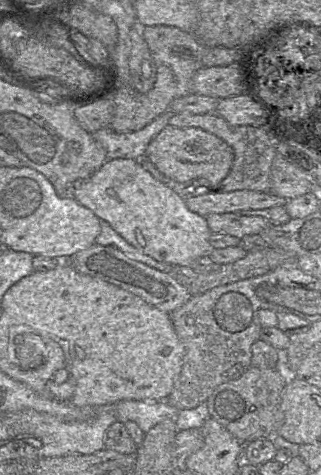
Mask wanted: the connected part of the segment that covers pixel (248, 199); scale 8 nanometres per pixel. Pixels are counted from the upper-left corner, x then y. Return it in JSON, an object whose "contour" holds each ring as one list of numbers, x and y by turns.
{"contour":[[233,191,208,192,185,200,187,208,203,217,209,214,236,213,285,206,287,200,270,192]]}

